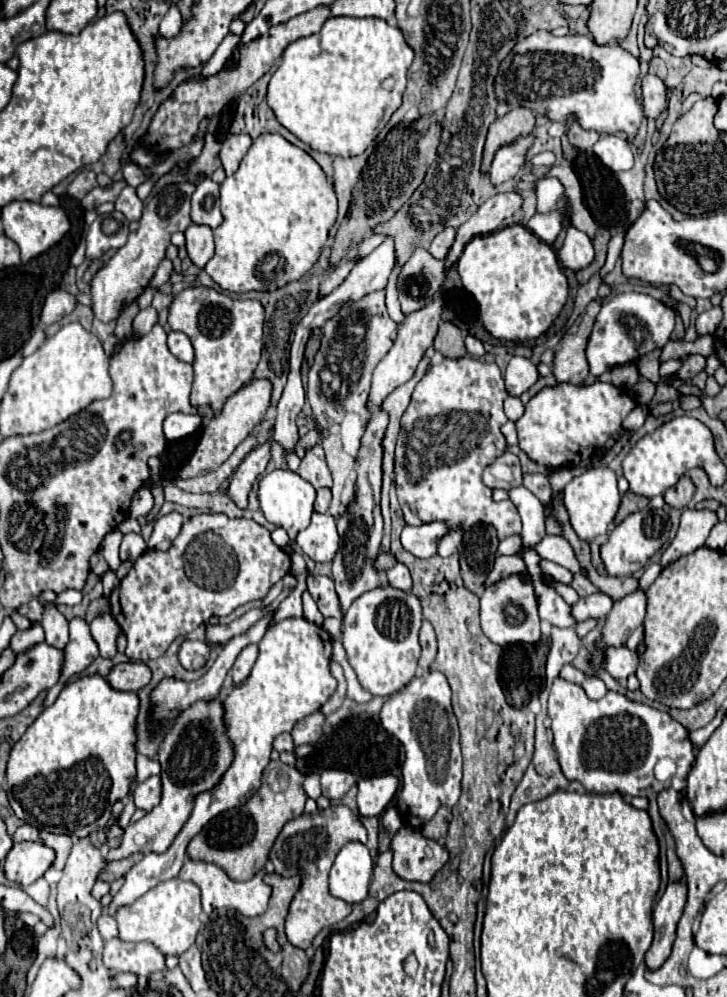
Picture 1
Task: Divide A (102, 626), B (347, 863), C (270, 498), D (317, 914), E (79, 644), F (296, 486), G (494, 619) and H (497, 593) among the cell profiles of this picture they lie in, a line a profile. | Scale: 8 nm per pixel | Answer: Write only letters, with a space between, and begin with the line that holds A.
A
B
C F
D
E
G H

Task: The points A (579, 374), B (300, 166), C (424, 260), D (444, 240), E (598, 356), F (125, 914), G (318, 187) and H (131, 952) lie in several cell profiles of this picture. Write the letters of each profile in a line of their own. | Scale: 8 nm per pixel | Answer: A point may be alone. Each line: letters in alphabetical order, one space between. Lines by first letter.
A
B G
C
D
E
F
H

